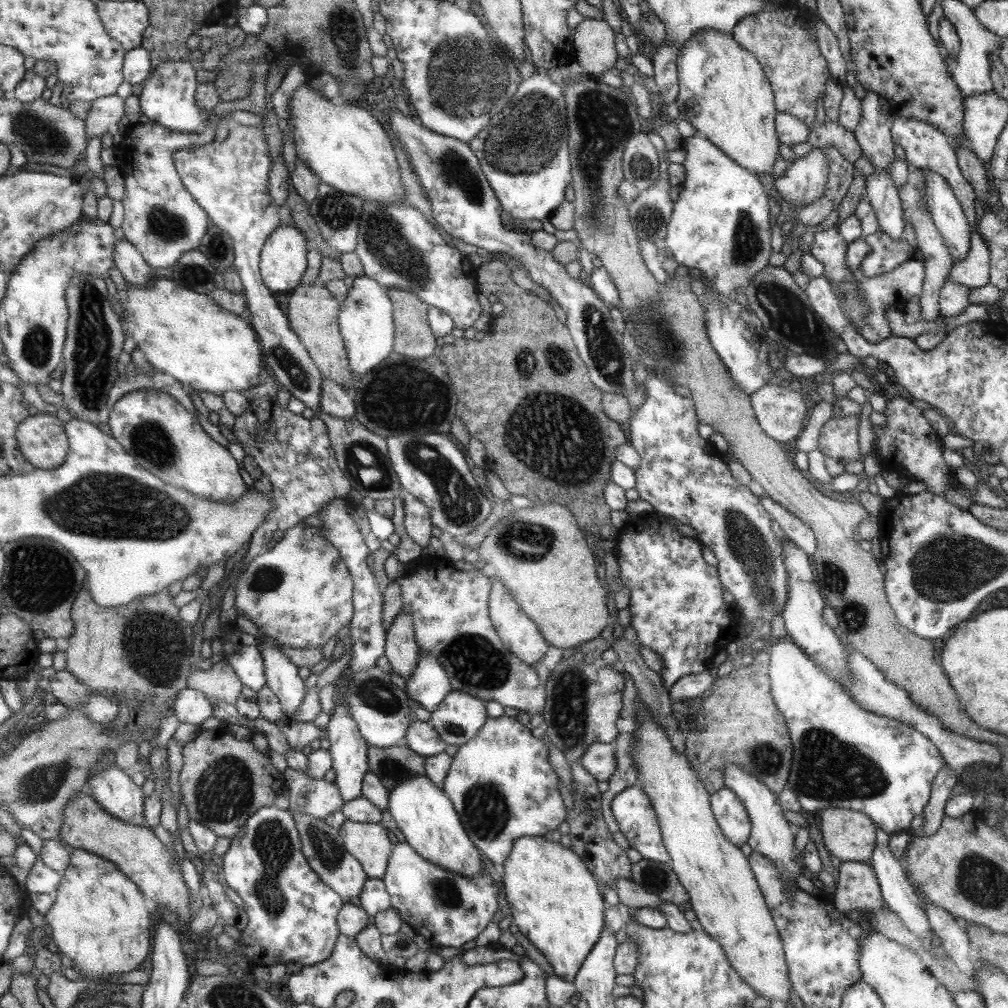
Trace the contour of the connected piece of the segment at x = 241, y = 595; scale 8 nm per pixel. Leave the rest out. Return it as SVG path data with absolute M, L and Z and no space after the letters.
M299 523L281 533L270 549L252 559L232 584L236 611L280 646L322 647L352 619L352 578L347 562L321 528Z

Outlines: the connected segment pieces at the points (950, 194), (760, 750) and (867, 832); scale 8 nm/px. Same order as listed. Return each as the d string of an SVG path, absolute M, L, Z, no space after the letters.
M926 169L923 172L927 208L932 216L932 222L942 236L954 263L960 262L966 258L971 248L973 232L968 217L950 184L933 171Z
M758 648L754 654L754 662L750 665L742 665L736 661L736 668L723 677L716 677L711 687L712 694L703 699L702 711L704 714L704 727L696 732L690 732L685 740L685 755L696 774L707 787L707 790L714 794L725 787L724 768L726 764L734 762L736 766L742 766L748 774L755 775L760 782L776 793L788 788L790 784L790 768L792 766L791 737L788 732L786 719L779 710L772 695L771 684L771 655Z
M847 808L826 809L819 817L825 848L835 856L838 863L868 861L878 844L878 827L867 814Z

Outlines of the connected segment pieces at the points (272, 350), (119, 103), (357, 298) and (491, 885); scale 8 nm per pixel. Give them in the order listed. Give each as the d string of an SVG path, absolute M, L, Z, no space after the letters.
M233 123L224 142L212 142L202 147L190 146L174 152L172 159L177 174L184 174L184 186L188 186L188 193L196 198L196 202L200 202L208 218L234 241L234 272L244 287L247 312L252 316L251 324L258 332L266 369L275 374L280 389L288 390L318 417L322 411L322 372L302 339L292 330L290 319L278 306L259 269L263 247L281 225L280 207L272 202L270 175L273 167L268 153L271 153L271 148L267 146L263 131Z
M114 95L96 100L90 117L87 119L89 140L94 137L101 139L107 132L114 133L124 118L126 118L126 100L124 98L121 98L119 95Z
M368 276L349 280L348 297L343 300L339 314L339 329L346 342L347 357L351 361L352 373L356 378L363 377L380 362L386 361L394 349L395 319L394 303L381 283Z
M398 841L394 845L394 852L391 854L387 867L387 876L381 879L389 892L391 908L400 915L403 922L406 922L416 935L422 936L430 943L431 949L444 946L446 948L461 948L466 942L474 940L490 924L492 916L498 910L498 887L496 887L495 879L487 870L478 873L476 877L462 877L462 875L436 866L424 859L406 841Z

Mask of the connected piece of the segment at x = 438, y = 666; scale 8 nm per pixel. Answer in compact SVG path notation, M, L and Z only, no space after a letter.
M419 655L412 676L406 680L407 697L432 713L452 690L451 678L443 664L431 655Z

